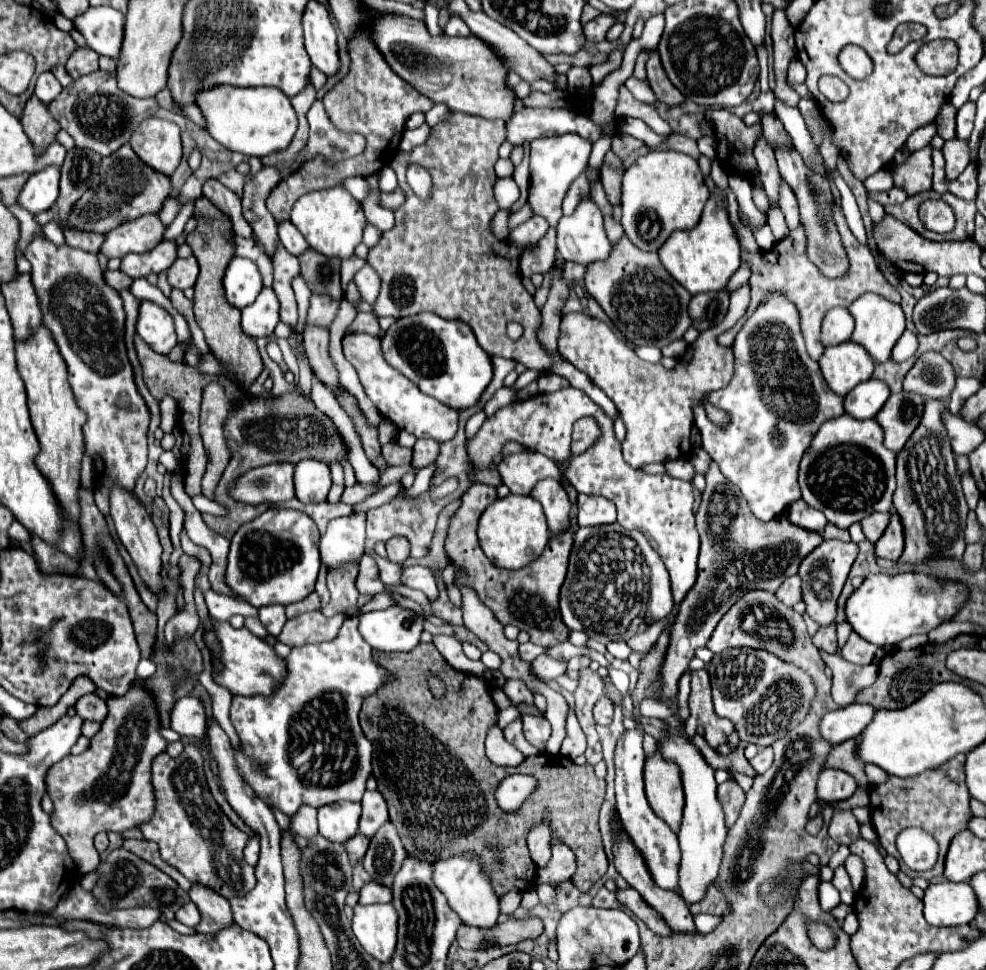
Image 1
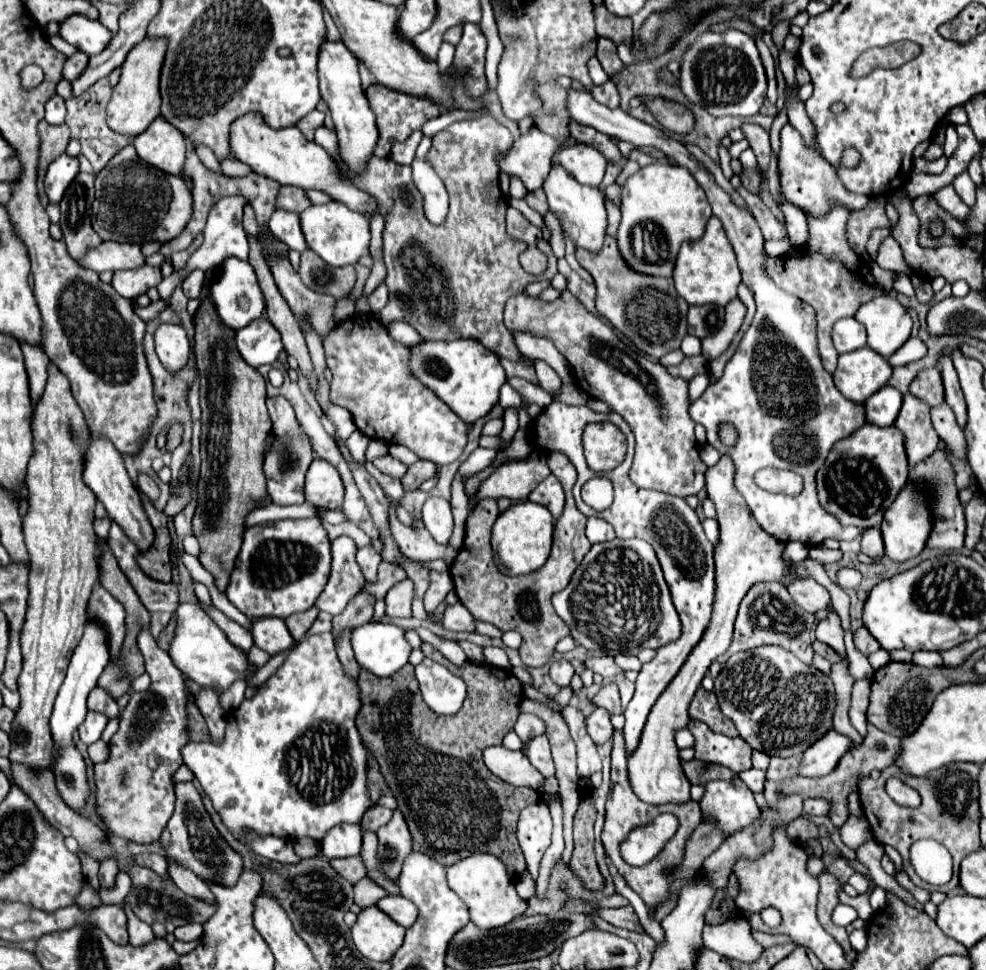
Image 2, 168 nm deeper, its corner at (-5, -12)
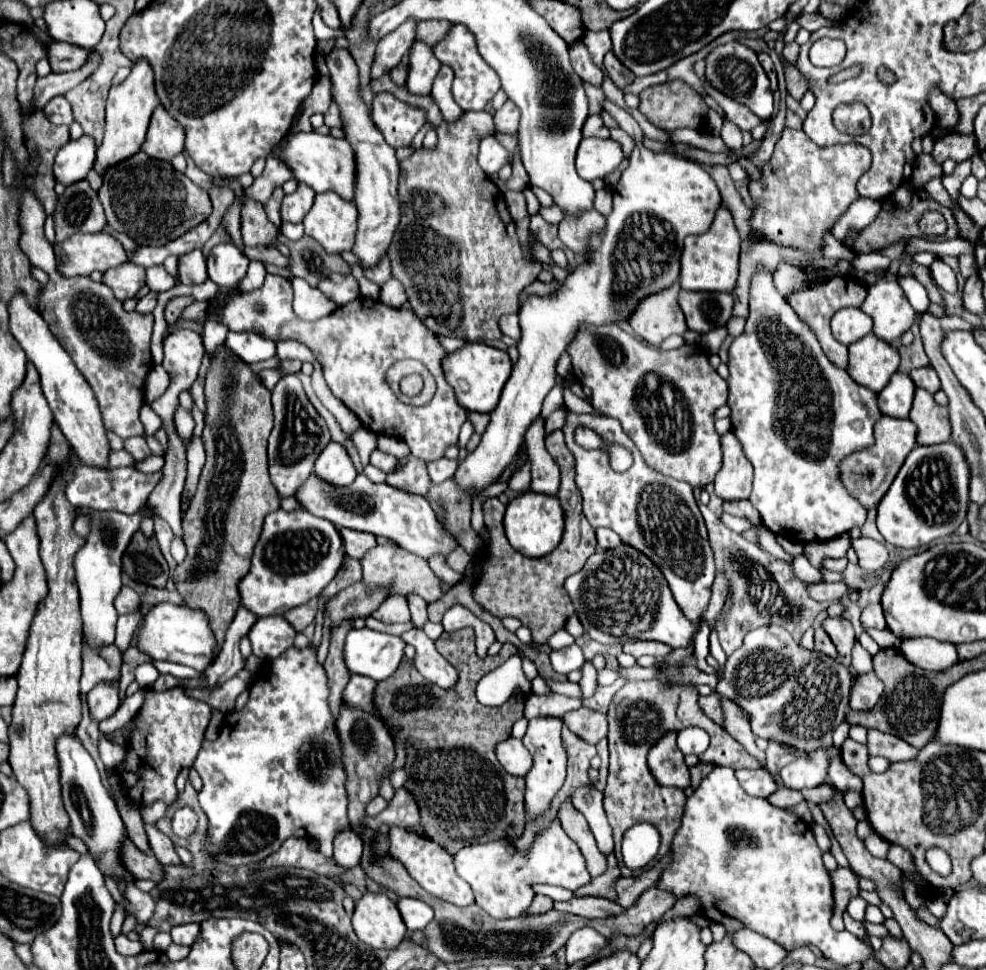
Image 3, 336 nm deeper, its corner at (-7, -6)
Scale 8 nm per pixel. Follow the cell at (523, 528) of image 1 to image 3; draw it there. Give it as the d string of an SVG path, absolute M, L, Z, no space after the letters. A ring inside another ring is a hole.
M525 492L507 504L503 526L505 526L505 534L507 534L509 544L517 552L521 552L527 558L541 558L541 556L549 554L551 550L555 550L557 544L561 542L563 510L561 510L561 504L555 496Z

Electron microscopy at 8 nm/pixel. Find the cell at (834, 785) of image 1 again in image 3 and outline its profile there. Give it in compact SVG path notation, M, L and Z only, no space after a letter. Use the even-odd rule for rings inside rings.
M781 788L781 790L777 790L775 794L771 794L767 800L769 800L773 806L777 806L777 808L787 808L787 806L795 806L795 804L803 802L805 798L803 798L803 794L801 794L799 790Z

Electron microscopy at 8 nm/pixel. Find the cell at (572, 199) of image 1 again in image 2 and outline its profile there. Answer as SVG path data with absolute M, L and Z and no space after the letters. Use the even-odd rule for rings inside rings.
M611 80L601 86L591 86L589 92L599 104L605 104L607 108L619 108L619 92Z

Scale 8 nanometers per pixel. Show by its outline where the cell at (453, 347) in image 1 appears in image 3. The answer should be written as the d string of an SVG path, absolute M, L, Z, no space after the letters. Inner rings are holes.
M467 342L443 358L443 372L455 390L457 402L467 412L491 412L497 406L501 388L511 374L511 360L509 354L499 348L487 346L483 342Z

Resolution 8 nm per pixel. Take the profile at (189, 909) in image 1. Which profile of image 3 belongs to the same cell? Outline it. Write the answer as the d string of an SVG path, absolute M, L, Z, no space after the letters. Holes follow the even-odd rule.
M183 924L183 926L175 926L171 930L171 938L175 944L191 946L197 936L199 936L199 924Z

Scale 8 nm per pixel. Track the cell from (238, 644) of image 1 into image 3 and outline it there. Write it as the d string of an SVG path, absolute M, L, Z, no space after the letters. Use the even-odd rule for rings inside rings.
M157 604L145 616L143 628L139 632L139 648L145 654L149 654L155 660L167 660L167 662L191 666L197 672L203 672L215 660L215 652L213 652L215 644L217 640L209 626L207 614L203 614L203 610L187 608L185 604L181 606Z

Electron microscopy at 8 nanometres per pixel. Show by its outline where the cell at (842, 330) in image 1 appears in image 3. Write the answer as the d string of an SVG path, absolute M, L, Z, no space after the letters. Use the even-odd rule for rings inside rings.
M843 308L833 316L831 330L841 344L849 346L871 332L871 318L859 308Z

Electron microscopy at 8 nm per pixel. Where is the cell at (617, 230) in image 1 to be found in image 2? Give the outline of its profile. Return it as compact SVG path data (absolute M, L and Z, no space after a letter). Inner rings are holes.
M611 200L605 202L607 206L607 232L609 234L617 234L617 228L619 228L619 220L621 220L621 212L619 212L619 206L613 204Z

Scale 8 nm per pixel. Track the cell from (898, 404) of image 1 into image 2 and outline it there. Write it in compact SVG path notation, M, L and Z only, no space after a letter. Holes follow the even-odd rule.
M905 394L895 426L905 434L909 468L927 460L939 448L939 436L929 418L929 406L913 394Z

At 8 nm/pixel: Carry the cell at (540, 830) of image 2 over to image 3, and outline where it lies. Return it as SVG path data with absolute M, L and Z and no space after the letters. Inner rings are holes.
M533 718L529 722L527 734L523 736L523 744L533 756L533 768L525 778L525 782L527 782L525 804L527 804L529 818L545 816L551 810L553 796L563 786L565 770L567 770L567 754L561 744L561 726L563 726L563 722L559 718Z

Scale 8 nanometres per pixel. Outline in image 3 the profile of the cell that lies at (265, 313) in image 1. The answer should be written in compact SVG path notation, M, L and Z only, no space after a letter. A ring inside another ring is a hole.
M227 334L227 340L225 344L247 364L253 364L253 362L261 362L261 360L269 360L277 354L277 342L275 340L269 340L269 338L263 338L261 334Z

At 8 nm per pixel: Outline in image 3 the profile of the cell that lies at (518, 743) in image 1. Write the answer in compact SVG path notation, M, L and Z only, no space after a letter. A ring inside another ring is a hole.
M529 694L525 700L525 718L539 718L539 716L551 716L551 718L563 718L563 714L581 708L579 698L567 698L561 694L547 694L537 696Z

